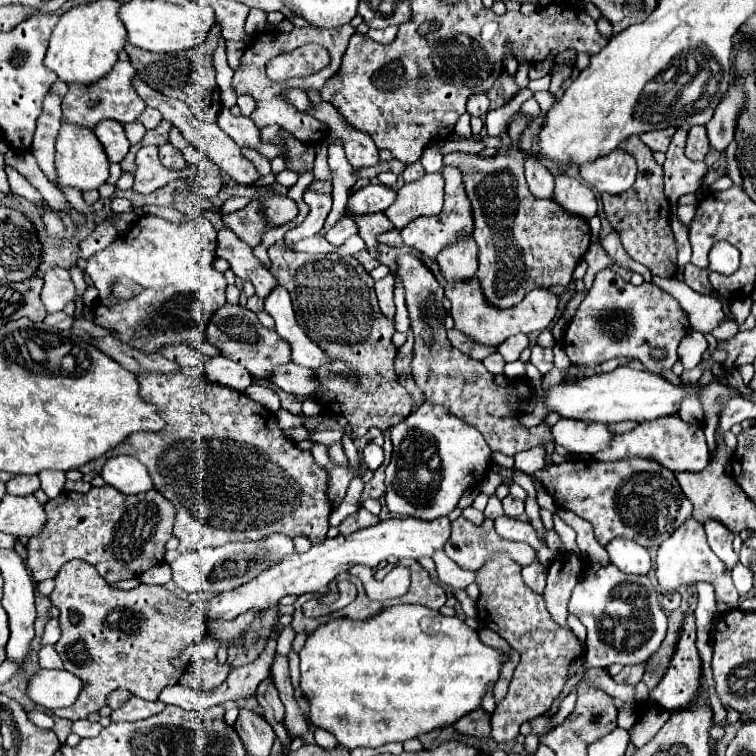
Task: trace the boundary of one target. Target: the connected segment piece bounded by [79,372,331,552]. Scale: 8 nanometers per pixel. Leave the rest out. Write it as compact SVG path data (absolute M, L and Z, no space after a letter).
M143 372L137 378L139 396L159 408L159 416L165 420L165 428L159 432L133 432L125 442L109 450L97 460L83 464L79 470L101 472L105 460L117 454L129 454L139 458L153 480L153 486L177 508L173 534L179 538L179 552L187 552L203 546L221 546L235 540L259 540L271 532L283 532L287 536L305 534L311 542L321 542L329 530L327 506L327 474L319 470L313 456L307 450L295 446L289 438L275 438L269 430L269 414L245 394L219 386L213 382L195 382L181 372Z

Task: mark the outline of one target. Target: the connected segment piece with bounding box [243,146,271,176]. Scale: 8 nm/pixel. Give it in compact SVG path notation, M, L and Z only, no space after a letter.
M245 146L245 148L243 148L243 156L245 156L245 158L249 158L249 160L255 164L255 168L257 168L257 172L259 172L261 176L265 176L265 174L269 174L269 172L271 172L271 160L269 160L267 156L259 154L255 148Z

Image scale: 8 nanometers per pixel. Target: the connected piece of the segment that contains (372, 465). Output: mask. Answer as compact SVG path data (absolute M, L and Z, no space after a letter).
M369 442L363 448L363 460L365 460L369 470L377 470L381 466L381 462L383 462L383 448L377 446L375 442Z

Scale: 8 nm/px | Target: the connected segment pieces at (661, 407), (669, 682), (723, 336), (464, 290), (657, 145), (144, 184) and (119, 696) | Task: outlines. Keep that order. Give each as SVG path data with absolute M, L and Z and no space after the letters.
M527 362L527 376L533 384L533 390L537 396L545 398L545 406L551 412L559 412L563 418L579 418L579 420L589 420L589 422L641 422L641 420L657 420L663 416L673 416L679 412L679 406L683 398L687 396L687 390L683 384L673 386L665 378L651 374L651 372L641 372L633 368L617 368L607 374L593 374L585 378L577 378L573 384L557 384L549 390L541 386L541 372Z
M685 612L675 654L669 662L667 672L659 684L651 690L649 700L657 702L665 710L677 710L689 706L699 686L699 652L695 648L695 616Z
M723 322L717 330L713 330L711 334L719 340L719 342L723 342L723 340L727 340L727 338L731 338L733 334L737 334L737 324L735 322Z
M477 278L471 280L461 280L461 282L449 282L445 286L445 296L451 300L451 316L455 320L455 328L461 330L463 334L467 334L469 338L487 344L487 346L499 346L503 344L509 336L513 334L529 334L529 332L541 332L545 330L553 316L557 314L557 306L561 296L555 294L549 286L539 286L535 290L531 290L517 306L513 308L497 308L493 306L485 294L483 288L479 284Z
M667 128L667 130L657 130L657 132L645 132L641 136L641 140L651 148L651 150L661 150L661 152L667 152L667 146L673 138L677 130L675 128Z
M143 146L137 152L137 172L135 172L133 190L141 194L151 194L173 180L189 180L199 174L201 174L199 168L191 164L187 164L183 170L169 170L161 164L157 146Z
M115 690L115 694L109 698L109 706L111 706L113 710L117 710L117 708L121 708L131 696L133 696L133 694L127 692L127 690Z

